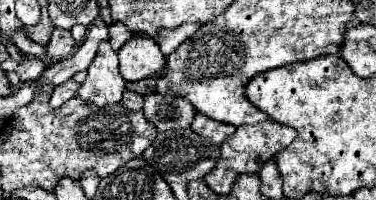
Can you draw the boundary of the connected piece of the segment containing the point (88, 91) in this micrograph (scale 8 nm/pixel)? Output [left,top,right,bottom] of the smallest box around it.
[78,42,126,106]

